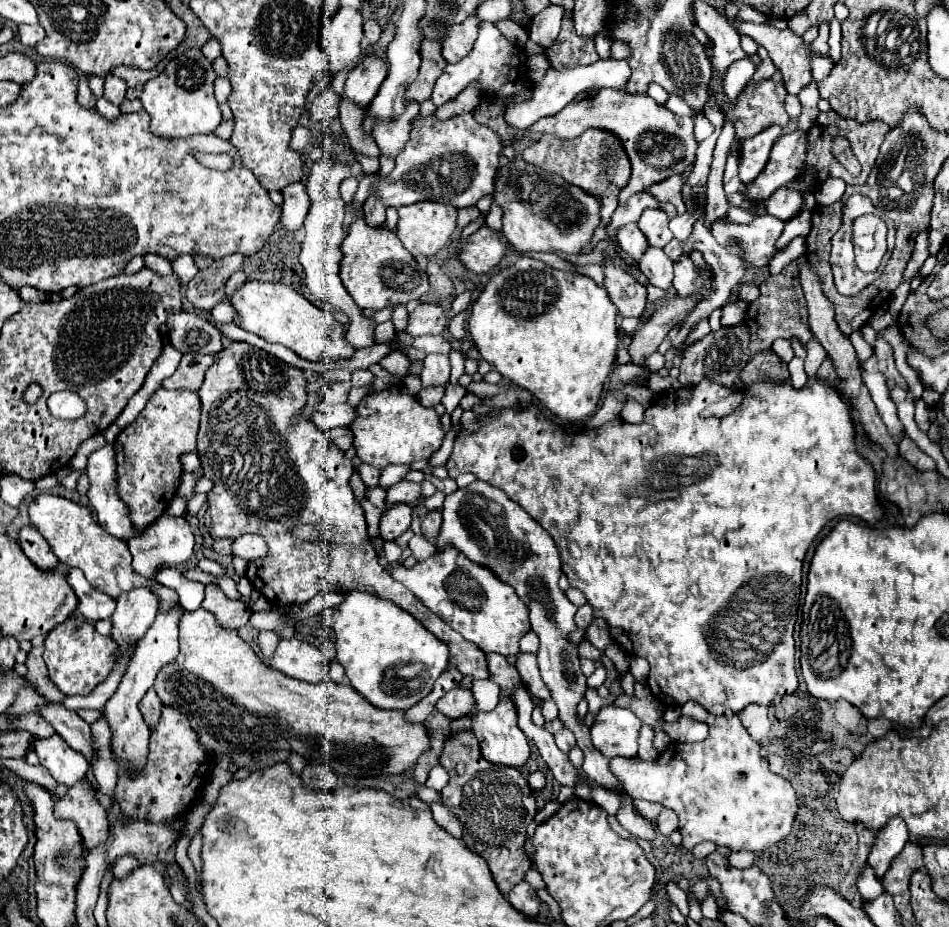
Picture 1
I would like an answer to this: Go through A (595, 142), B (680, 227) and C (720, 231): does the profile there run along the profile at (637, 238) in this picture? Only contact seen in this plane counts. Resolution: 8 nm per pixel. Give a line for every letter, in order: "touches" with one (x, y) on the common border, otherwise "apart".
A: apart
B: apart
C: apart

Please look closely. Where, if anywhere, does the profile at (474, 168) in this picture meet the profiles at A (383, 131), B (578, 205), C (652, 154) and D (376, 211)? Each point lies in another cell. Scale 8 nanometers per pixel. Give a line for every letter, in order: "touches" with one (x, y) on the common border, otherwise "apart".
A: touches (408, 139)
B: touches (494, 176)
C: touches (487, 127)
D: touches (379, 198)

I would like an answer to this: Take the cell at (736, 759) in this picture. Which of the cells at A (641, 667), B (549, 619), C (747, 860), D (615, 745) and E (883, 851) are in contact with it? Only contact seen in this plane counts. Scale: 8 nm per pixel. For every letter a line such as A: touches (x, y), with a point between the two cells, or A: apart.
A: apart
B: touches (616, 775)
C: touches (746, 850)
D: touches (623, 756)
E: apart

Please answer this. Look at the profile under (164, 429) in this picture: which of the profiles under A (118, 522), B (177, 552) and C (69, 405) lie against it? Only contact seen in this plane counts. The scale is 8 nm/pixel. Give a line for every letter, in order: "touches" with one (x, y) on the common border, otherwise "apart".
A: touches (118, 494)
B: touches (153, 522)
C: apart

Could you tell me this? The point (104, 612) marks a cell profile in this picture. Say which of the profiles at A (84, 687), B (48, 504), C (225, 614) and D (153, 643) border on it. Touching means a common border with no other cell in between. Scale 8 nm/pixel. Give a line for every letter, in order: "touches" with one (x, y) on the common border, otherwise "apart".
A: touches (86, 619)
B: touches (90, 583)
C: apart
D: apart

